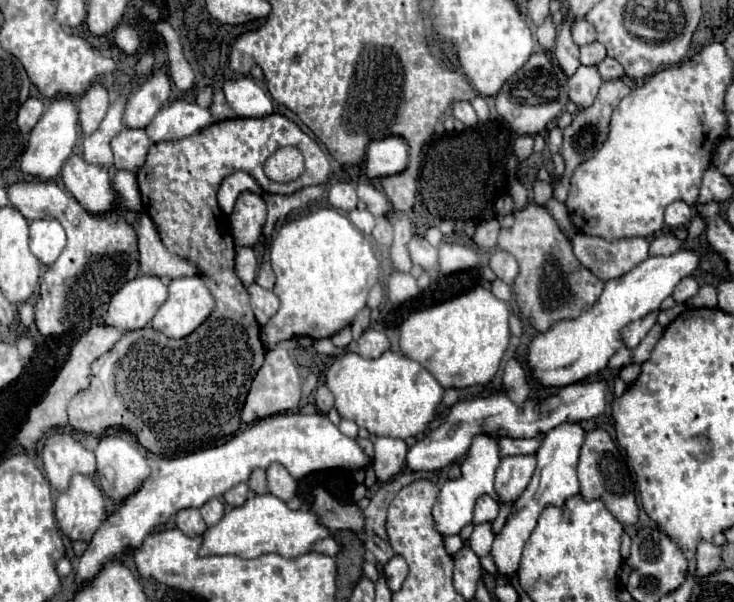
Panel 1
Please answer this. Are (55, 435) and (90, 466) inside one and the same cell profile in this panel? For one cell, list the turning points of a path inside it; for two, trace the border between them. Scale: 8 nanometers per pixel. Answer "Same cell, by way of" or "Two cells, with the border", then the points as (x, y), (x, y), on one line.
Same cell, by way of (73, 451)

